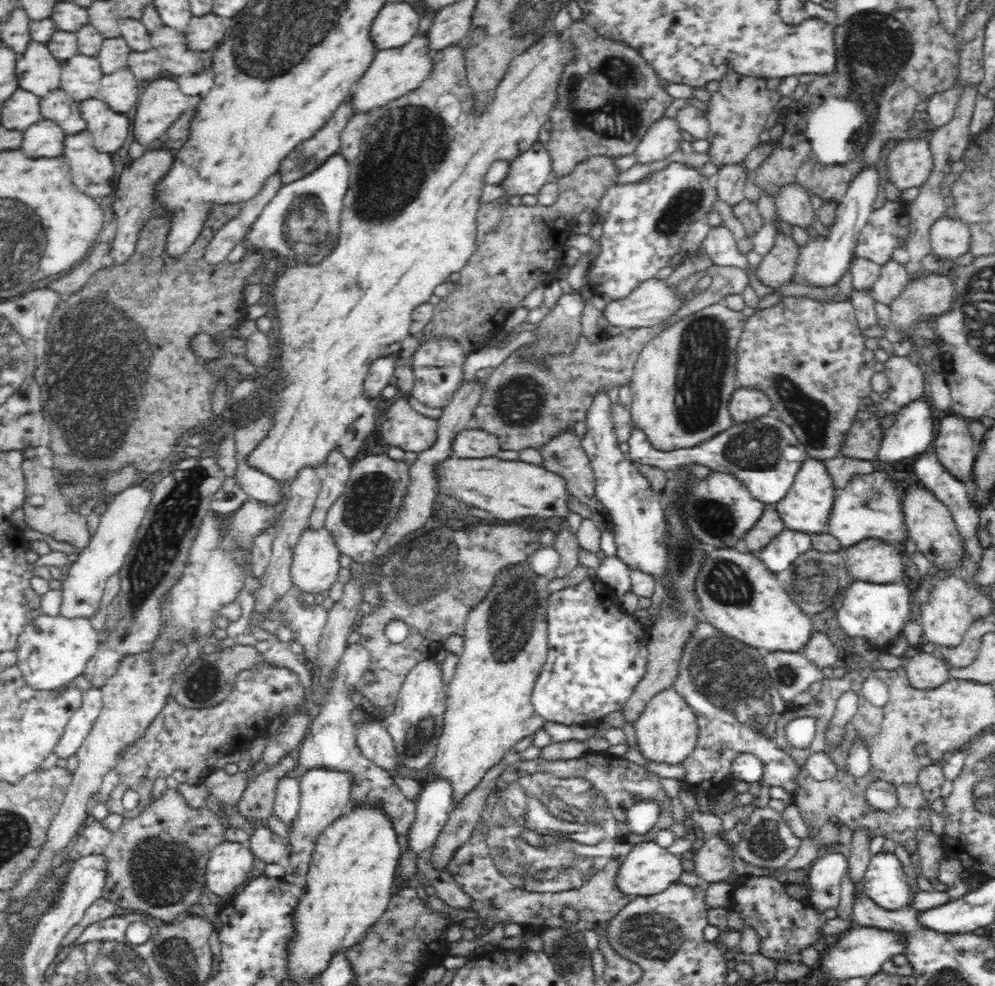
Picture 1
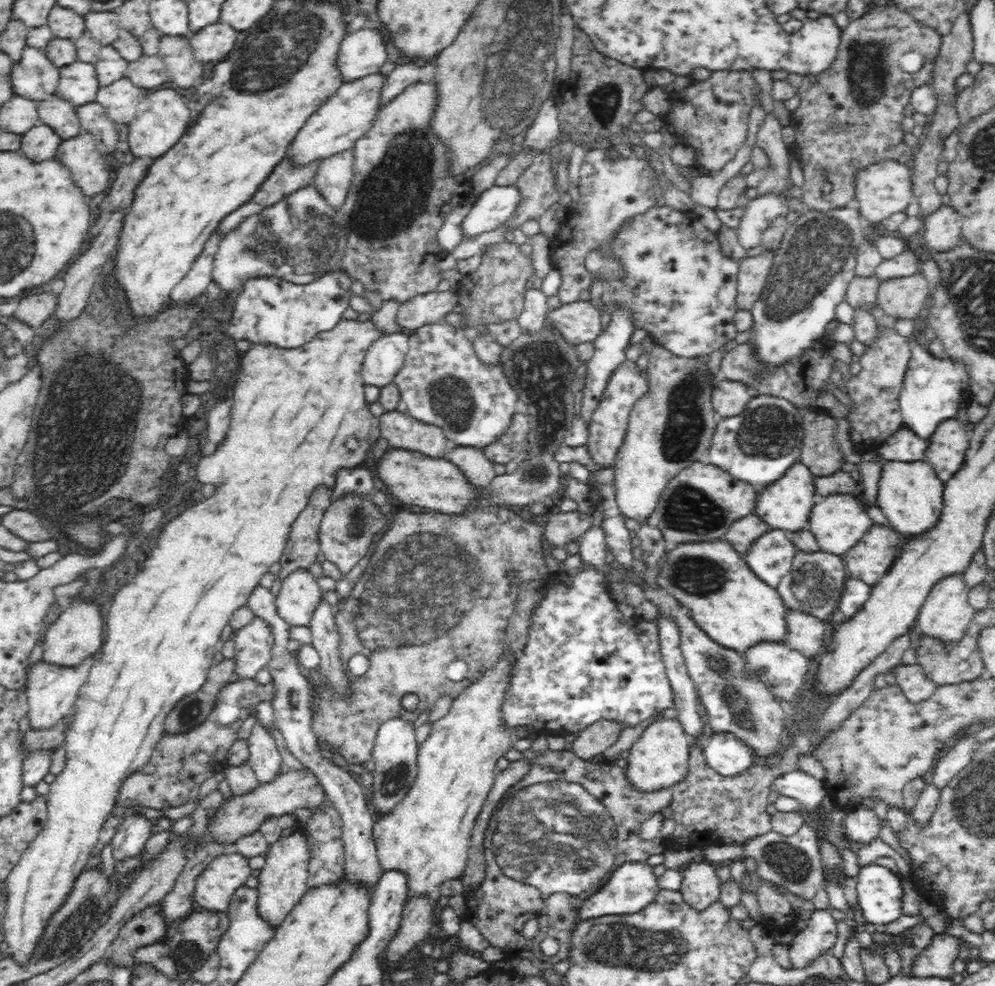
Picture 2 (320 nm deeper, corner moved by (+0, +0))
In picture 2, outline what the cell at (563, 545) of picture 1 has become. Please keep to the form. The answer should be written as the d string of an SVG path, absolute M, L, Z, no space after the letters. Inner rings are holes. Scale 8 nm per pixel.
M554 512L545 516L544 531L546 539L552 546L565 548L570 541L578 540L591 527L595 526L595 518L574 512Z

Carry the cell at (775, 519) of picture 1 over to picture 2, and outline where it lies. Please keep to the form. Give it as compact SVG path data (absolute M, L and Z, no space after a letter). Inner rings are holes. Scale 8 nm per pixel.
M753 513L731 524L724 540L734 546L734 551L738 550L738 553L745 554L754 544L754 540L772 530L768 526Z

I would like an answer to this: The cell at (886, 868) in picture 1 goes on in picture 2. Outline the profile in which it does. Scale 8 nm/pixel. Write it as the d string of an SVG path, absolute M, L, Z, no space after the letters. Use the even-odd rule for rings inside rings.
M876 862L861 867L856 877L857 903L866 924L886 925L902 914L902 882Z

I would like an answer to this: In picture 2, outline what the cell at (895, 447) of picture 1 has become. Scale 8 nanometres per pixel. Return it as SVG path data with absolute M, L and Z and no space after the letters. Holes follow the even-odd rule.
M909 337L909 345L911 358L899 396L900 412L905 426L912 428L920 438L929 439L938 424L956 418L960 410L969 406L972 398L969 389L969 369L966 369L966 364L963 362L947 355L940 358L934 357L924 341Z

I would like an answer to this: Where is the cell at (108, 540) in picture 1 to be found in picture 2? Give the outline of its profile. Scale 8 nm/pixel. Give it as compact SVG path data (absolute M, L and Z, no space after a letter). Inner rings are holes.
M74 600L74 604L64 610L58 620L49 626L46 638L43 640L42 662L48 665L77 667L81 662L96 655L102 648L104 640L104 626L102 626L102 612L96 602L84 602L84 600Z

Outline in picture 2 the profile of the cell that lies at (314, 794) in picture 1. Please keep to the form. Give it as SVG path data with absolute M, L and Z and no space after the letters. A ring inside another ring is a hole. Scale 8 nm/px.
M298 821L284 830L277 842L269 845L268 853L265 855L265 865L260 870L254 889L258 894L258 914L268 921L274 932L307 891L309 859L310 850L306 845L306 832L302 830Z

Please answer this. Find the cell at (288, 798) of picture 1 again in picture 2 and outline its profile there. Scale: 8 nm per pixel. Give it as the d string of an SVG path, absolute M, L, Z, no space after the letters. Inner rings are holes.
M256 718L247 738L249 760L248 765L261 783L269 783L276 779L285 769L276 747L276 740L270 734L271 726L264 726Z

